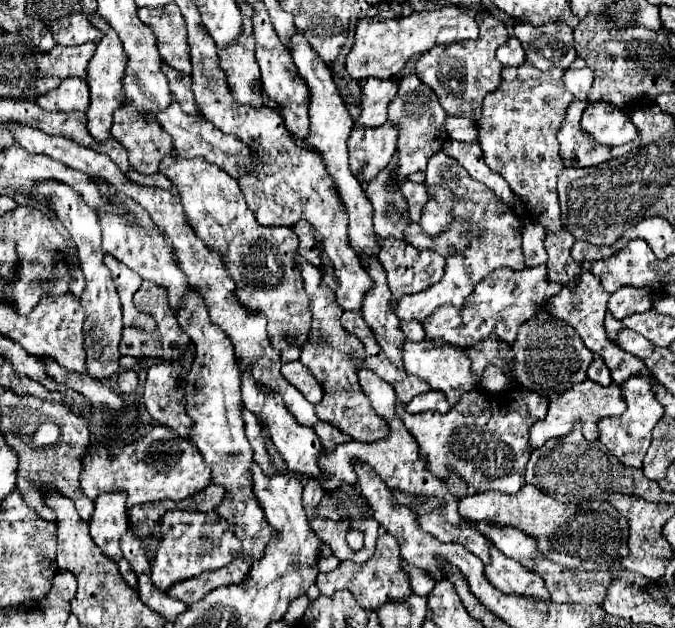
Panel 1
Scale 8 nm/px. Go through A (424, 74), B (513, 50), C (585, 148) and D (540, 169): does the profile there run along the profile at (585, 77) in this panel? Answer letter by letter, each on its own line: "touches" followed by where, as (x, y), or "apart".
A: apart
B: apart
C: touches (579, 99)
D: touches (565, 85)

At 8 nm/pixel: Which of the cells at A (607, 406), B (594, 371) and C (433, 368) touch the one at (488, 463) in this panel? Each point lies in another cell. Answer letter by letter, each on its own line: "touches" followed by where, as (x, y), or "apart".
A: touches (535, 422)
B: apart
C: touches (464, 395)

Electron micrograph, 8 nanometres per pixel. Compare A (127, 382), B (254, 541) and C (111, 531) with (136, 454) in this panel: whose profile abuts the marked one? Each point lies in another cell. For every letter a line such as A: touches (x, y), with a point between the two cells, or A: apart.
A: apart
B: touches (202, 459)
C: touches (114, 491)

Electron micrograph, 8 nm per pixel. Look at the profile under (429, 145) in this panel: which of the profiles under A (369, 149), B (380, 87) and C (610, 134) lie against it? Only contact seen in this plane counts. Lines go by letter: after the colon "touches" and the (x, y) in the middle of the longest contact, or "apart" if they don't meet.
A: touches (397, 134)
B: touches (391, 100)
C: apart

